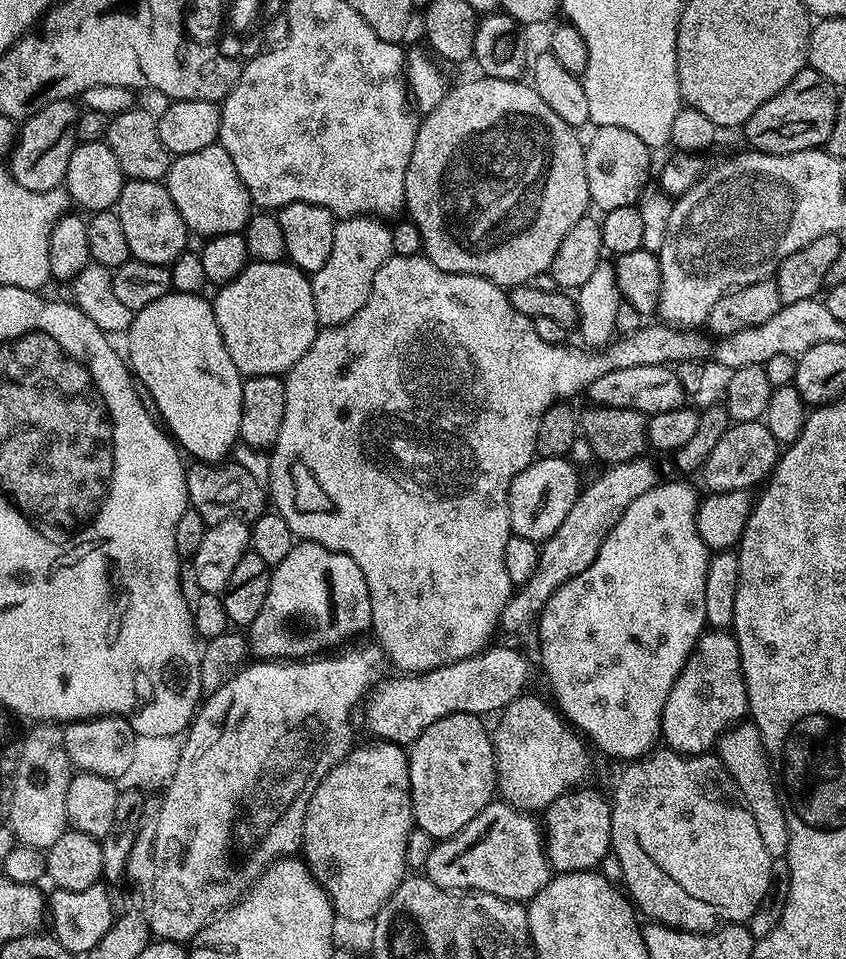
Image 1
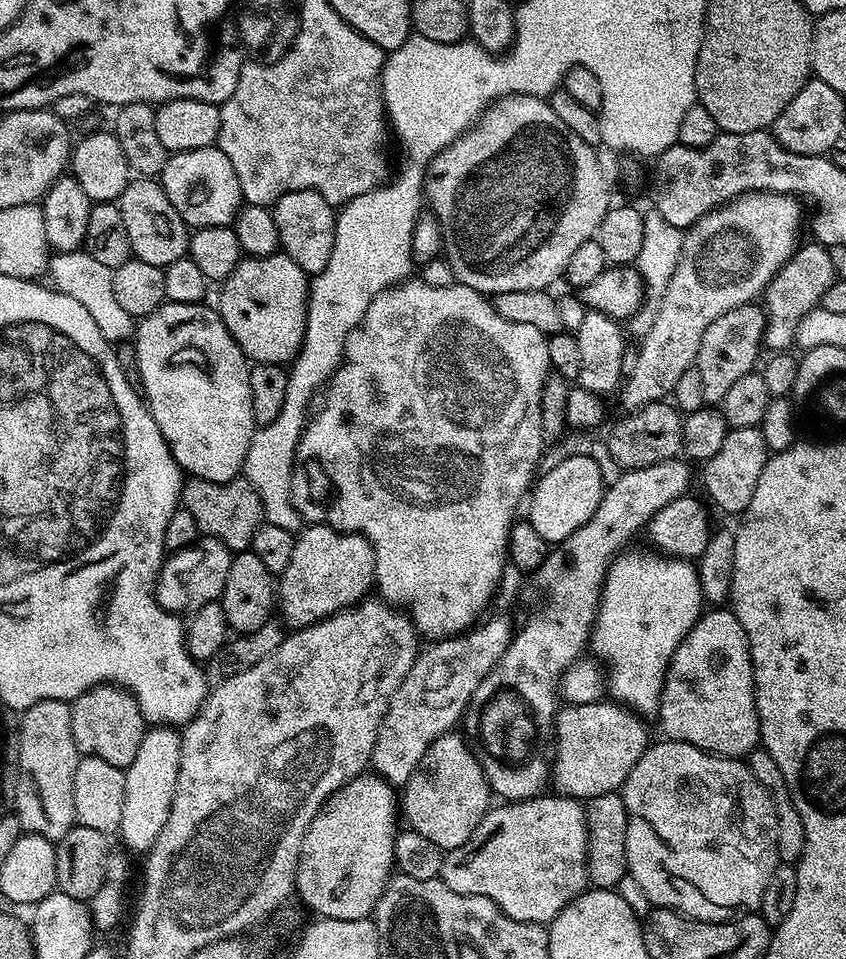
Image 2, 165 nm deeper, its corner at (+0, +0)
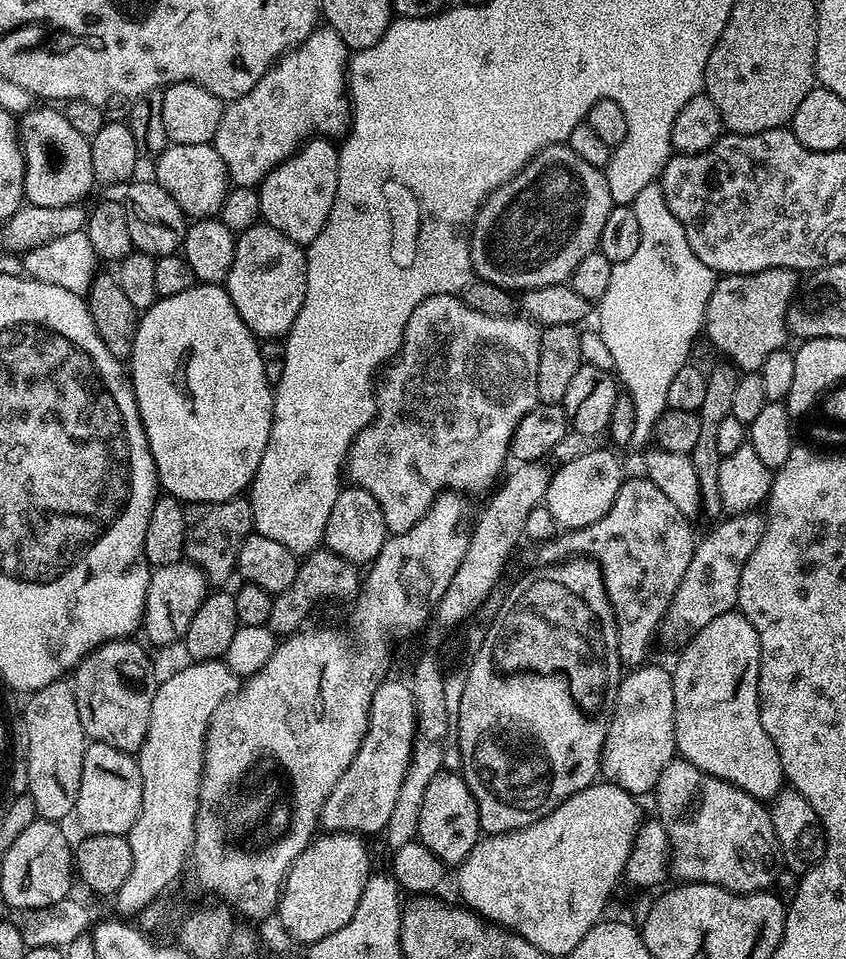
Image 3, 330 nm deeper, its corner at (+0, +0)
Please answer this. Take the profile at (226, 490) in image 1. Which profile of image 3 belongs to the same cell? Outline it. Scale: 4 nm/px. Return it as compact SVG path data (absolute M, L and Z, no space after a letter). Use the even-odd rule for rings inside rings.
M237 498L226 502L206 502L205 504L189 504L184 509L186 514L186 546L184 559L197 564L203 570L209 585L224 586L231 576L237 575L236 563L238 550L242 550L242 542L251 536L252 506L247 499Z

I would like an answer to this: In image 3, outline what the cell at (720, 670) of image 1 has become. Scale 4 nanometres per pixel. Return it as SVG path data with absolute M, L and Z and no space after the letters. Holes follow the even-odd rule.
M733 610L696 630L684 646L676 660L676 668L671 669L677 753L698 766L698 770L738 786L754 799L771 801L785 787L786 781L778 750L774 750L774 742L770 742L770 734L766 734L766 726L762 726L760 717L760 643L754 626L743 612Z

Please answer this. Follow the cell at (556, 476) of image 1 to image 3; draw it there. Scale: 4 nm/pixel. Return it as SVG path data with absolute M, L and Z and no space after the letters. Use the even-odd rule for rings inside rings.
M601 446L598 450L559 465L551 473L543 503L550 514L554 514L554 522L561 529L585 528L590 526L590 522L598 522L598 518L610 510L622 483L620 460L615 456L617 453L612 452L607 452L607 447Z

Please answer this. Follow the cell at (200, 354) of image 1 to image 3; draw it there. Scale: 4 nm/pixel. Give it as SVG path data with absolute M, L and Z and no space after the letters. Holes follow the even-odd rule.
M198 282L190 290L182 290L182 294L159 297L149 308L143 309L142 315L139 317L133 352L130 357L130 379L132 392L136 396L136 405L140 411L140 421L148 439L148 449L154 458L156 478L159 487L167 495L189 505L226 502L247 493L254 474L258 470L258 462L262 462L262 454L266 454L266 446L270 442L270 426L274 414L274 386L266 378L266 369L262 367L262 354L257 337L253 336L246 326L246 322L242 322L227 287Z

